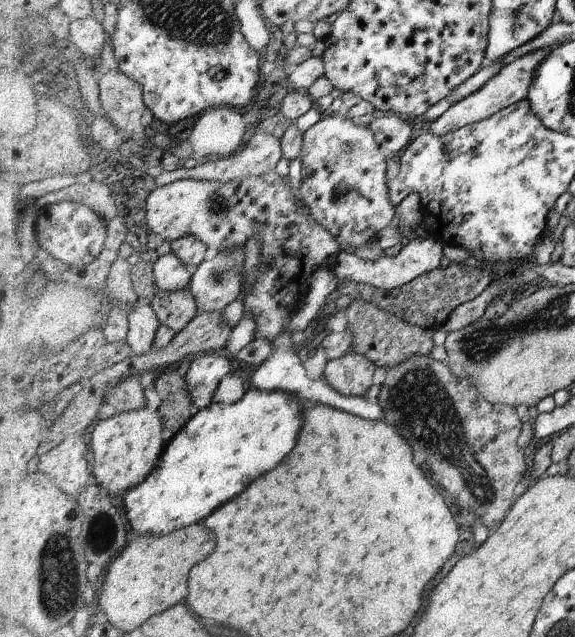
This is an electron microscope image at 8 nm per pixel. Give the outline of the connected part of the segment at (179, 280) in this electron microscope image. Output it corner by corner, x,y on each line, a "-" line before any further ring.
171,252
160,257
154,265
156,287
168,292
182,291
190,287
194,271
177,254

